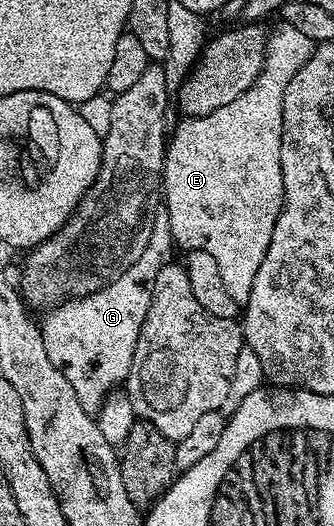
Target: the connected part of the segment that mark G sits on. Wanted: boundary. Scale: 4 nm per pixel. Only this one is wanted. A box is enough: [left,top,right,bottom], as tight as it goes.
[41,206,175,414]

